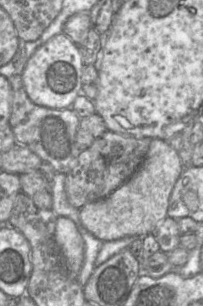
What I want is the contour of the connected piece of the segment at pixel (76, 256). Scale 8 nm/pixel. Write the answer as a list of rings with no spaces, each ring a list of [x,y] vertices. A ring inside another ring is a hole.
[[[68,217],[56,218],[55,241],[69,274],[76,278],[84,261],[84,241],[76,223]]]

